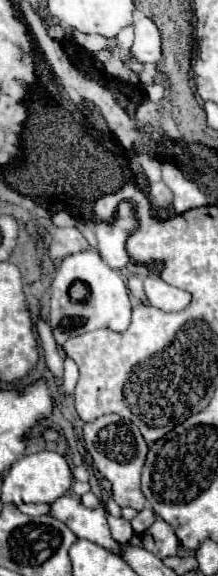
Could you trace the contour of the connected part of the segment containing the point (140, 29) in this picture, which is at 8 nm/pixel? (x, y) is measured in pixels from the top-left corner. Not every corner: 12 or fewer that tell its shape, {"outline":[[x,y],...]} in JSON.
{"outline":[[151,19],[135,21],[131,51],[143,63],[161,59],[161,39]]}

